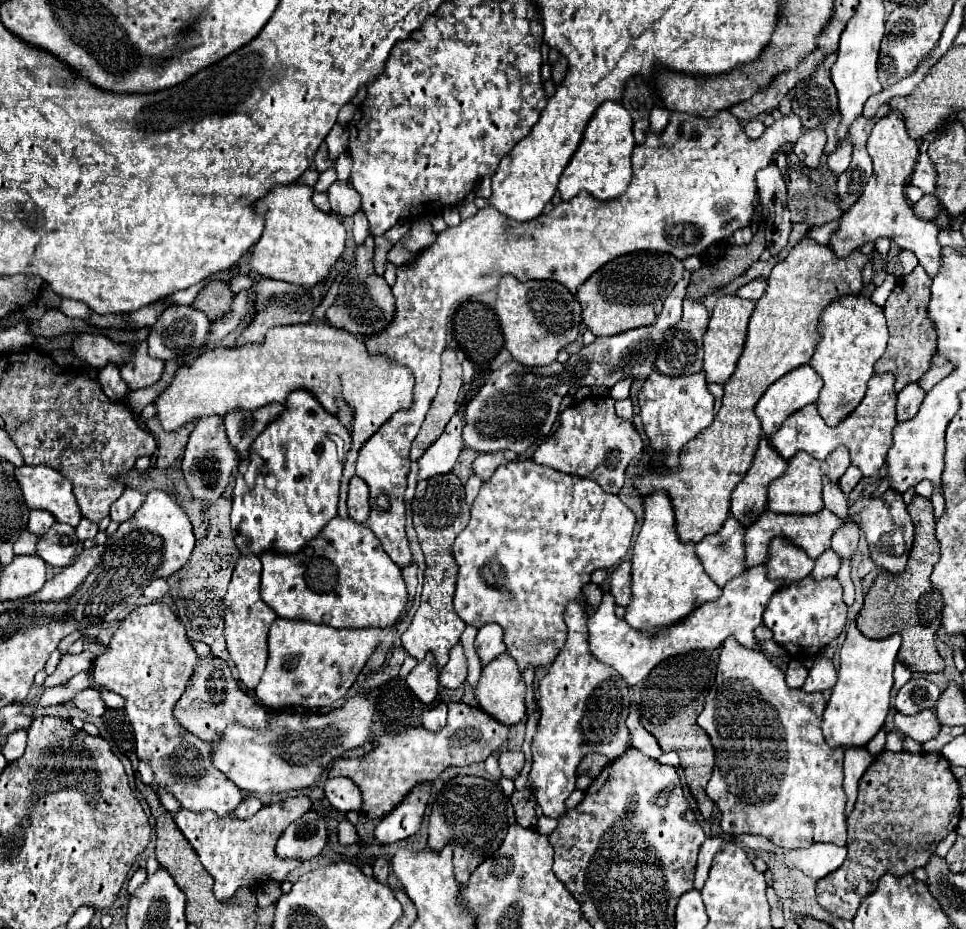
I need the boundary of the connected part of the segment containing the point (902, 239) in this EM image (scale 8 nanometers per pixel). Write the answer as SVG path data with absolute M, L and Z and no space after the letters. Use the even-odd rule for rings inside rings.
M889 112L877 124L873 126L869 140L867 140L867 152L873 158L873 174L859 196L859 200L843 212L839 220L837 232L831 236L829 246L835 250L837 256L847 256L853 250L861 248L867 240L875 240L879 236L887 236L895 240L899 248L907 248L915 252L919 258L919 264L925 268L925 272L933 278L939 270L941 262L941 246L937 242L937 226L933 222L925 222L917 218L911 210L911 204L907 202L905 188L909 182L909 176L913 174L913 168L919 158L919 142L909 138L905 118L899 112Z

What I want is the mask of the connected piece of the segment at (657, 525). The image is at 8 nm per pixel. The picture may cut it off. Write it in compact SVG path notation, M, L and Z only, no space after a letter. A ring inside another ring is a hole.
M665 490L641 498L645 520L633 544L631 568L631 604L625 620L635 630L655 630L671 626L701 602L721 596L721 588L705 574L699 558L693 552L693 542L683 542L675 530L675 512Z

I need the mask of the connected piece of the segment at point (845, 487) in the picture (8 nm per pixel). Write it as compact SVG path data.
M849 466L849 470L841 476L841 480L839 480L839 488L845 492L845 494L849 494L855 486L857 486L857 482L861 480L861 470L859 468L855 468L855 466Z

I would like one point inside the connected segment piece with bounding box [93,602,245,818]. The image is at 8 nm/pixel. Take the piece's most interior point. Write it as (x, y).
(150, 659)

